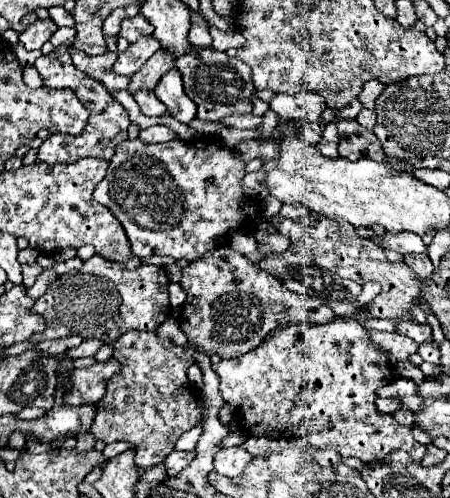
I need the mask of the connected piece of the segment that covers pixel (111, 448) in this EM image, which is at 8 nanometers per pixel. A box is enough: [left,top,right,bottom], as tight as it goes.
[103,441,135,459]

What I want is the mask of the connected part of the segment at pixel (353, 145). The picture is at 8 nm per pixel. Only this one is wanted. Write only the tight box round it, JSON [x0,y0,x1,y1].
[339,119,385,161]

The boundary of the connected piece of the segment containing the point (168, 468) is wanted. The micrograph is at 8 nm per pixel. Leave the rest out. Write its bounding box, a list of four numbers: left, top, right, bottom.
[165,451,195,477]

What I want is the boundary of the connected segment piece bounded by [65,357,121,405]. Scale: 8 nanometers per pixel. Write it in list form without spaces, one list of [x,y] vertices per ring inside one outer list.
[[[111,357],[109,361],[95,363],[87,369],[75,369],[69,375],[71,387],[65,393],[67,405],[83,405],[83,403],[99,403],[105,395],[105,385],[109,377],[113,377],[117,371],[121,371],[121,363]]]

